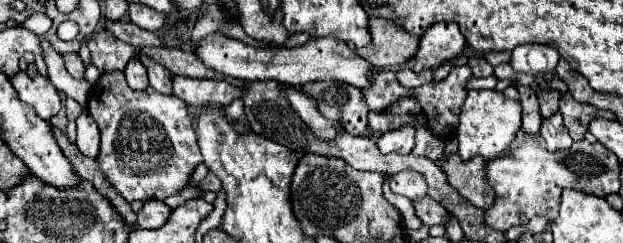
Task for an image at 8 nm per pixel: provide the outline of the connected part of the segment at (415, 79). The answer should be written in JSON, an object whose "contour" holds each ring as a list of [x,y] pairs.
{"contour":[[[400,69],[400,71],[396,73],[398,83],[404,85],[404,87],[408,87],[408,89],[420,87],[420,85],[432,81],[432,75],[434,75],[434,73],[432,73],[430,69],[424,69],[424,71],[420,71],[420,73],[414,73],[412,69]]]}

